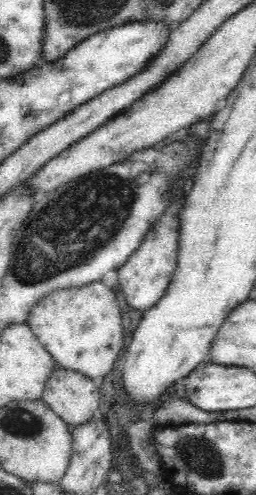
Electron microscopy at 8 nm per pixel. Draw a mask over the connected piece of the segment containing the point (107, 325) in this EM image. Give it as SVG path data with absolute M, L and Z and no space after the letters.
M100 282L53 291L30 310L27 323L38 342L52 356L56 367L76 371L99 383L113 370L127 342L128 336L120 323L122 302L116 298L118 295L119 292L112 284L106 287Z

